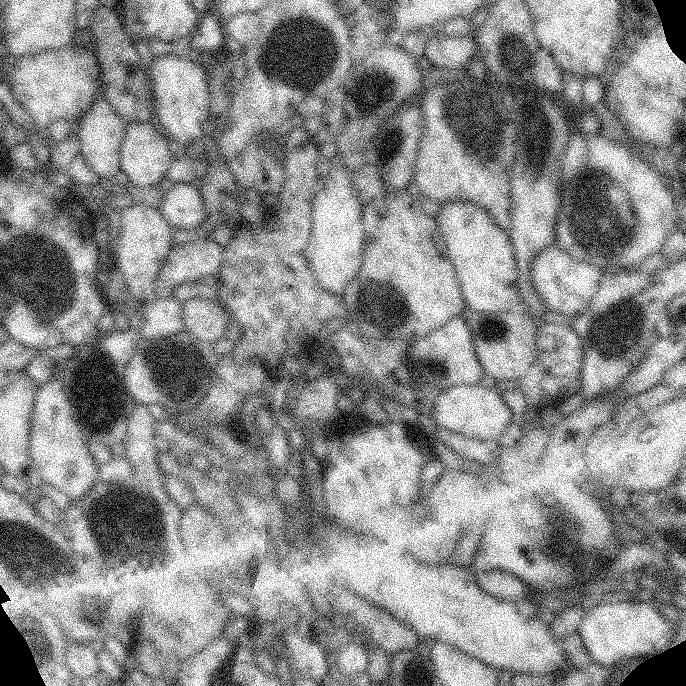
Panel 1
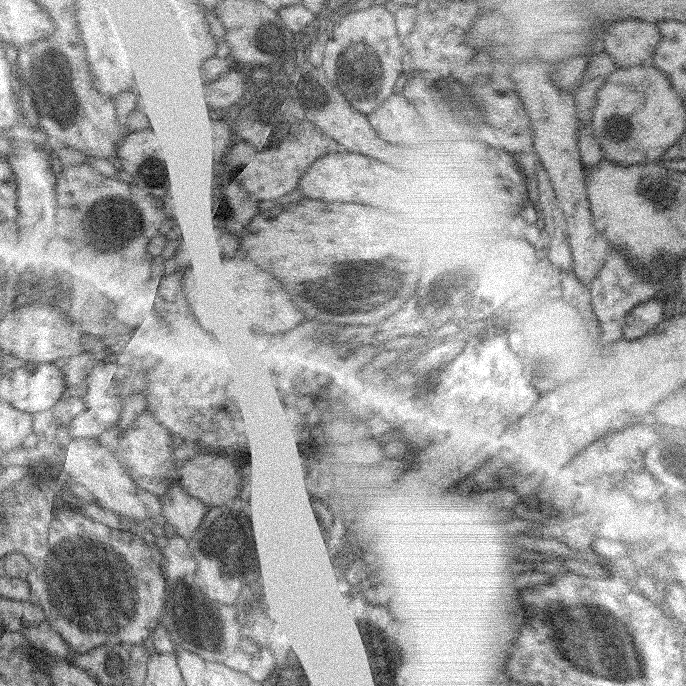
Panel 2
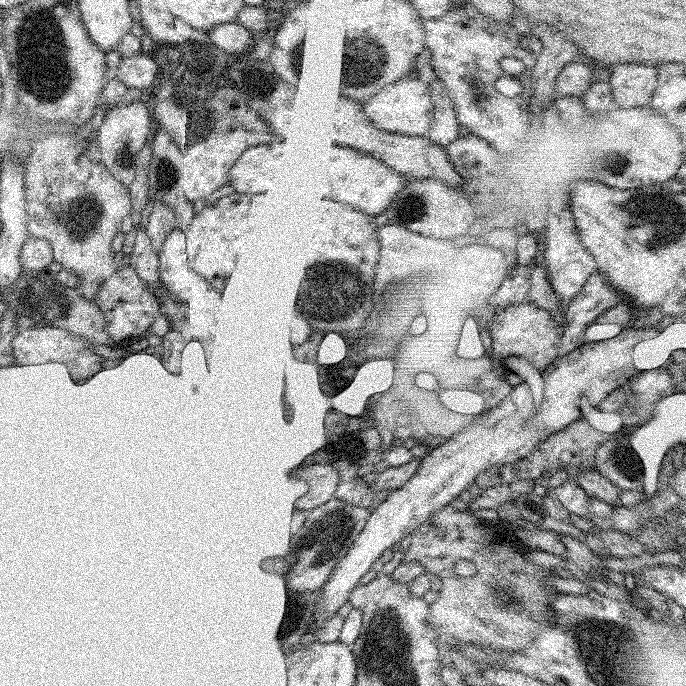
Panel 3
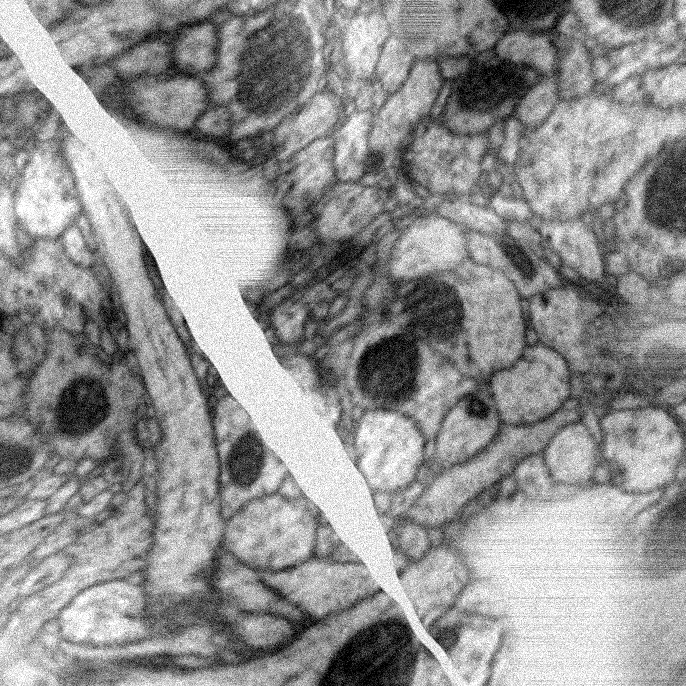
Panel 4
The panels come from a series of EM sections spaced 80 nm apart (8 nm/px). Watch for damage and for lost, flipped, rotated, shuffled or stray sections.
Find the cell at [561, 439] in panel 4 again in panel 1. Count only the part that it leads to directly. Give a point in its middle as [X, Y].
[566, 287]

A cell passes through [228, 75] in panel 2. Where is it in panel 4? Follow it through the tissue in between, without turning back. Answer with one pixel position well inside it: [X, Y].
[631, 288]

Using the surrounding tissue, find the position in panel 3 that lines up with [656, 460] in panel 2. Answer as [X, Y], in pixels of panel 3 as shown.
[599, 456]

